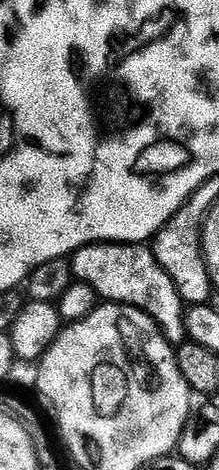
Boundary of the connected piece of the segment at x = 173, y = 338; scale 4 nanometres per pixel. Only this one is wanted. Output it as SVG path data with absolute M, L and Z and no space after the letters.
M97 242L94 246L83 246L70 258L75 281L90 284L97 299L108 304L133 306L155 320L166 341L173 347L184 345L188 338L188 328L184 315L186 303L180 298L174 280L158 264L155 254L144 244L126 242Z

